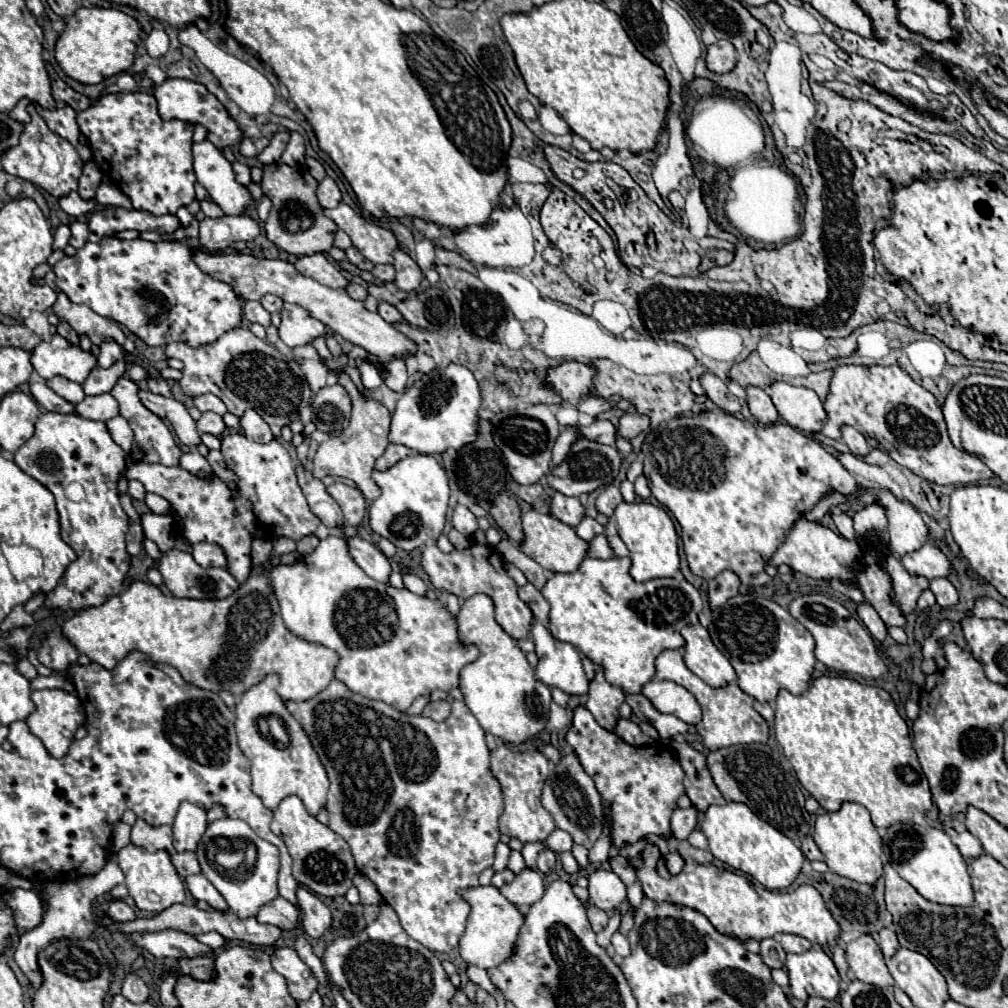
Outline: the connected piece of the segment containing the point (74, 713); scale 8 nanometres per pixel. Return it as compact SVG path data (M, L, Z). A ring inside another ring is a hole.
M42 689L32 691L32 701L36 705L36 711L26 719L30 731L42 739L48 753L52 757L62 757L68 751L68 745L74 739L74 733L80 725L84 725L84 707L78 701L76 695L64 691L64 689Z

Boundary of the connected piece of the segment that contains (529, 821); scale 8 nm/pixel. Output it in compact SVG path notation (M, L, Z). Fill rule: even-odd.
M498 745L490 751L492 773L504 791L504 813L500 815L500 831L510 837L518 837L522 843L536 843L546 839L554 829L552 815L542 807L540 793L544 779L550 773L550 761L540 751L512 751L506 745Z

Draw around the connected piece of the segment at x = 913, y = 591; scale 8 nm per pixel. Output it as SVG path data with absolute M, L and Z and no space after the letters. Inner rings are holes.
M886 561L884 567L892 577L892 591L894 599L900 605L902 613L908 615L916 609L918 595L928 589L928 579L922 575L910 575L900 561Z

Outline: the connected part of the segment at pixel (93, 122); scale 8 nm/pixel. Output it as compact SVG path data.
M140 91L102 95L86 111L80 111L76 119L100 171L110 183L122 185L122 193L132 201L134 209L152 215L174 215L178 207L194 201L194 125L178 119L164 121L158 115L154 95Z

